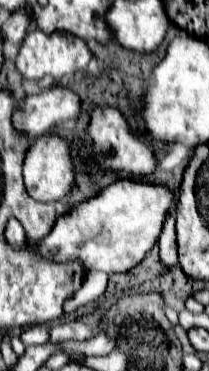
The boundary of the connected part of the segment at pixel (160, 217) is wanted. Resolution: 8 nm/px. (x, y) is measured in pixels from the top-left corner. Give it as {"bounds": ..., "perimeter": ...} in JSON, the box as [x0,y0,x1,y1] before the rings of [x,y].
{"bounds":[38,178,176,272],"perimeter":[[[122,178],[106,186],[96,198],[86,200],[56,220],[52,232],[38,244],[40,252],[56,262],[80,258],[86,270],[126,272],[134,268],[158,242],[166,214],[176,206],[176,192],[164,184]]]}

